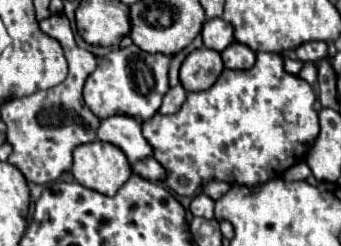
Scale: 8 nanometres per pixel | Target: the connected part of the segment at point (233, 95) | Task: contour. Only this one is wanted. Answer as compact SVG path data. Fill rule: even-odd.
M260 52L256 54L256 64L250 70L224 70L220 78L204 92L190 92L182 108L172 114L154 114L142 124L144 138L154 148L154 158L168 170L166 186L170 186L180 196L194 196L200 186L214 180L224 180L228 184L256 186L258 182L268 182L284 174L286 168L304 158L308 146L318 136L318 112L312 104L316 94L310 84L298 76L288 74L282 68L282 56ZM186 178L186 184L180 180Z

